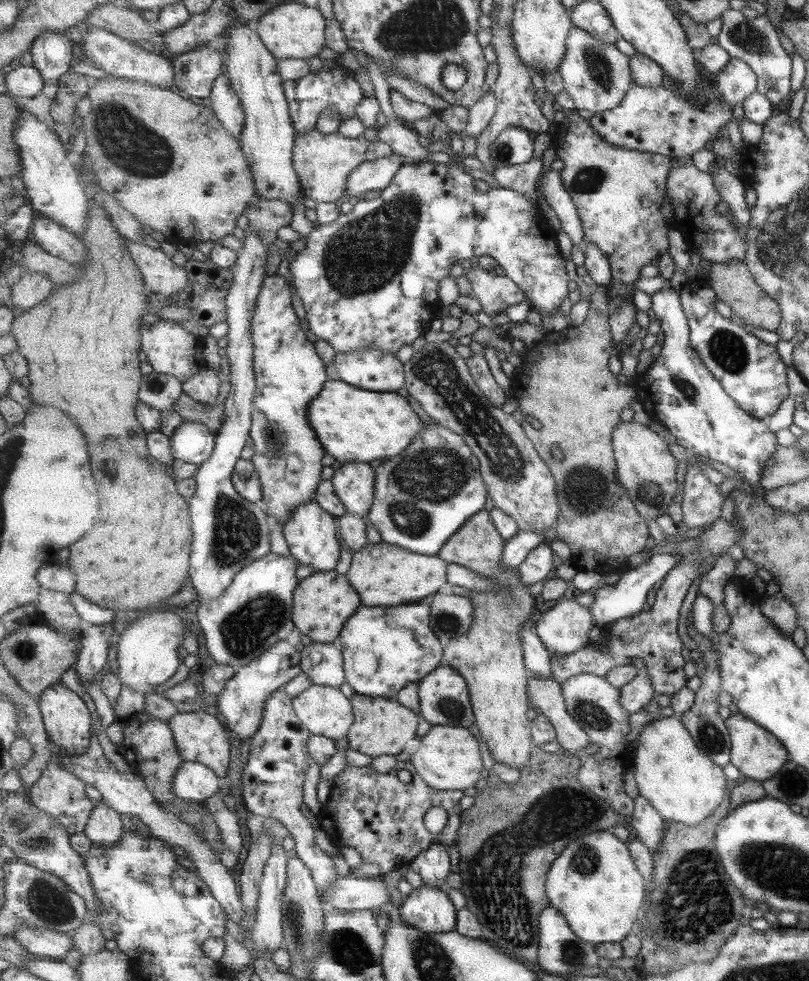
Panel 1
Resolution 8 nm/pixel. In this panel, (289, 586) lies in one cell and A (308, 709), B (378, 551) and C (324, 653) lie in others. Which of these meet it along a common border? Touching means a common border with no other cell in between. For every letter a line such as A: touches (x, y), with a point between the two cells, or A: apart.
A: apart
B: apart
C: apart

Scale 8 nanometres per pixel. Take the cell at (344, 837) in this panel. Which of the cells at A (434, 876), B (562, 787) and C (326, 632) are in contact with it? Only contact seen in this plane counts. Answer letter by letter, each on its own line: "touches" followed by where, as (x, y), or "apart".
A: touches (427, 849)
B: touches (460, 827)
C: apart

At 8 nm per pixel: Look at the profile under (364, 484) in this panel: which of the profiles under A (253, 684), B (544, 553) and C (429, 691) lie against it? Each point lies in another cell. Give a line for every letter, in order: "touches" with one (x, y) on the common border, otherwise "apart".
A: apart
B: apart
C: apart

